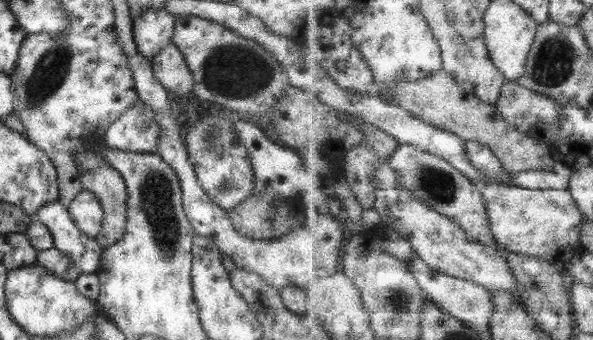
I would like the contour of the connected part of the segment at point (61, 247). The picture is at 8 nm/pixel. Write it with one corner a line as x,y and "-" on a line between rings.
49,201
38,208
34,219
48,228
53,247
63,253
80,274
95,273
100,252
95,238
84,235
72,221
65,203

